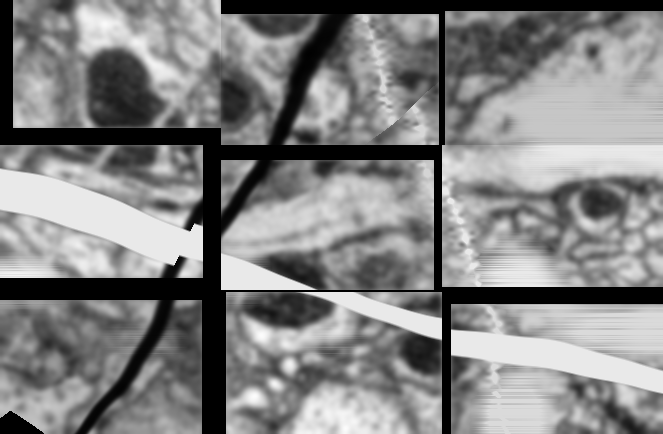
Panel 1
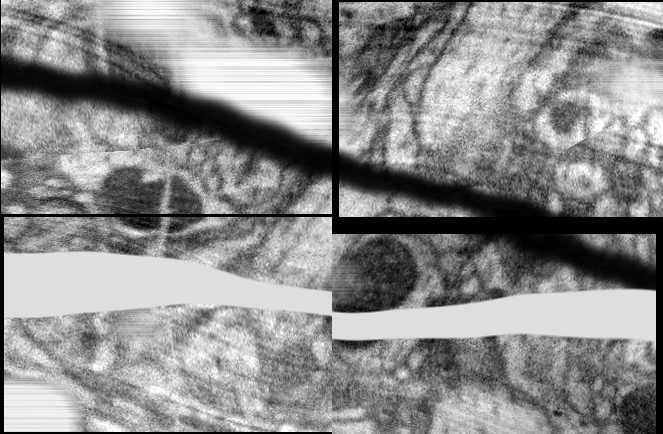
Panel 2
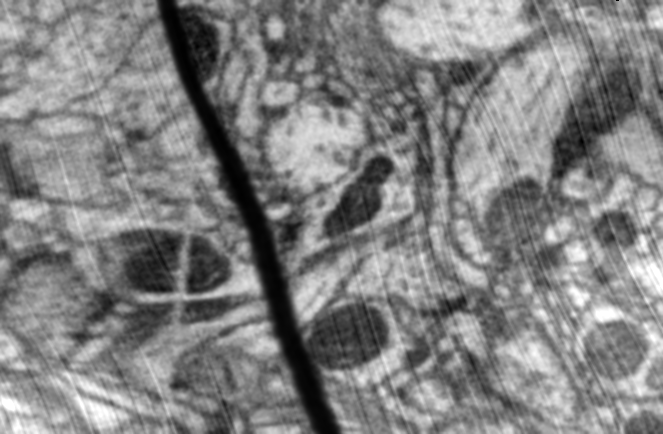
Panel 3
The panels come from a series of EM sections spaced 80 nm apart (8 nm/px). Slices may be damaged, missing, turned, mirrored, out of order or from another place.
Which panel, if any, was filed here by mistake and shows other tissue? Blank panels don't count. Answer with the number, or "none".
none

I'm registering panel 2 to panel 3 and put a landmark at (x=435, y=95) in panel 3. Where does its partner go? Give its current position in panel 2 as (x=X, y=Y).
(x=401, y=59)

